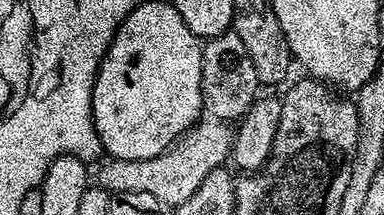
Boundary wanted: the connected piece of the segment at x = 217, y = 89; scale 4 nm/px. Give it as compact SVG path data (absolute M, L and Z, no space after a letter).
M233 30L212 36L203 44L203 69L201 70L203 87L203 112L210 119L224 122L238 122L249 110L255 97L260 95L261 85L257 70L253 70L253 61L245 50L241 38Z

